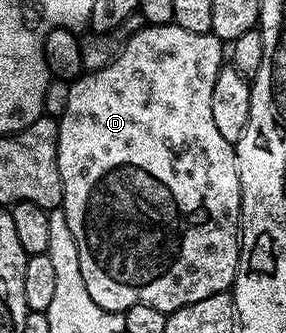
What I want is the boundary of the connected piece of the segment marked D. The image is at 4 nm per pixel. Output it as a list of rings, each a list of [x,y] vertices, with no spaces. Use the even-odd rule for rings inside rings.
[[[144,24],[135,35],[123,46],[123,50],[105,68],[84,73],[74,79],[67,90],[67,103],[63,106],[63,115],[58,115],[59,123],[59,147],[57,148],[57,164],[61,172],[61,184],[63,185],[63,204],[61,209],[65,212],[65,220],[69,224],[69,232],[73,232],[73,240],[77,240],[77,256],[81,256],[81,280],[85,280],[85,288],[89,288],[89,296],[101,304],[101,308],[106,310],[118,310],[120,312],[133,308],[133,304],[149,304],[167,315],[185,308],[189,304],[197,304],[197,300],[205,300],[205,296],[222,294],[230,291],[235,285],[235,273],[239,263],[239,239],[241,237],[241,176],[239,175],[239,165],[235,155],[235,147],[225,136],[221,136],[221,131],[217,129],[217,124],[213,121],[213,84],[217,84],[217,76],[222,72],[225,59],[223,59],[225,44],[216,34],[202,34],[201,32],[189,32],[186,28],[181,28],[174,24],[165,26],[153,26]]]

